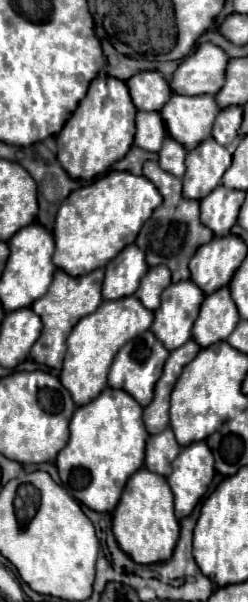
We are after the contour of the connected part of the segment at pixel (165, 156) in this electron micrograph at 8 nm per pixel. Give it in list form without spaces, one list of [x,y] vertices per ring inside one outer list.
[[[166,136],[164,144],[162,144],[162,150],[158,154],[160,154],[158,162],[160,162],[162,170],[166,170],[166,172],[170,172],[170,174],[174,174],[178,178],[184,176],[184,172],[186,172],[186,164],[184,164],[186,148],[180,142]]]

